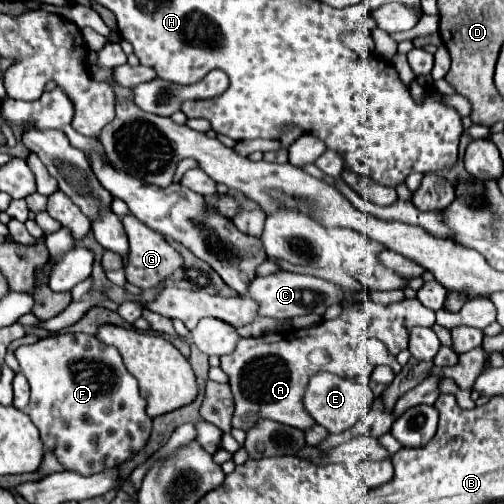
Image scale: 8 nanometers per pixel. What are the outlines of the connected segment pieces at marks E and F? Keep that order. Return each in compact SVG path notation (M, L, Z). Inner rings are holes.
M316 372L308 380L302 404L304 404L304 410L314 418L316 424L324 426L330 434L340 434L368 414L370 406L374 404L374 394L370 386L360 384L356 380L348 380L332 372Z
M60 334L42 338L30 346L20 346L16 358L32 390L30 404L24 412L36 424L44 446L56 454L64 470L92 476L132 460L144 448L152 434L152 418L146 414L146 400L140 396L138 382L122 364L118 350L106 346L96 336Z

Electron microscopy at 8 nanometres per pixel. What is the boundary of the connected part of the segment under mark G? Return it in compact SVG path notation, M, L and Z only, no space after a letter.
M130 214L122 218L122 224L124 224L124 230L126 230L126 236L128 236L128 244L130 244L130 250L128 250L128 256L126 256L126 264L124 264L124 270L126 270L126 280L138 288L152 288L156 286L160 280L168 278L176 268L182 266L182 258L180 254L164 240L162 234L150 230L148 226L144 226L142 222L138 222L136 218L132 218Z

